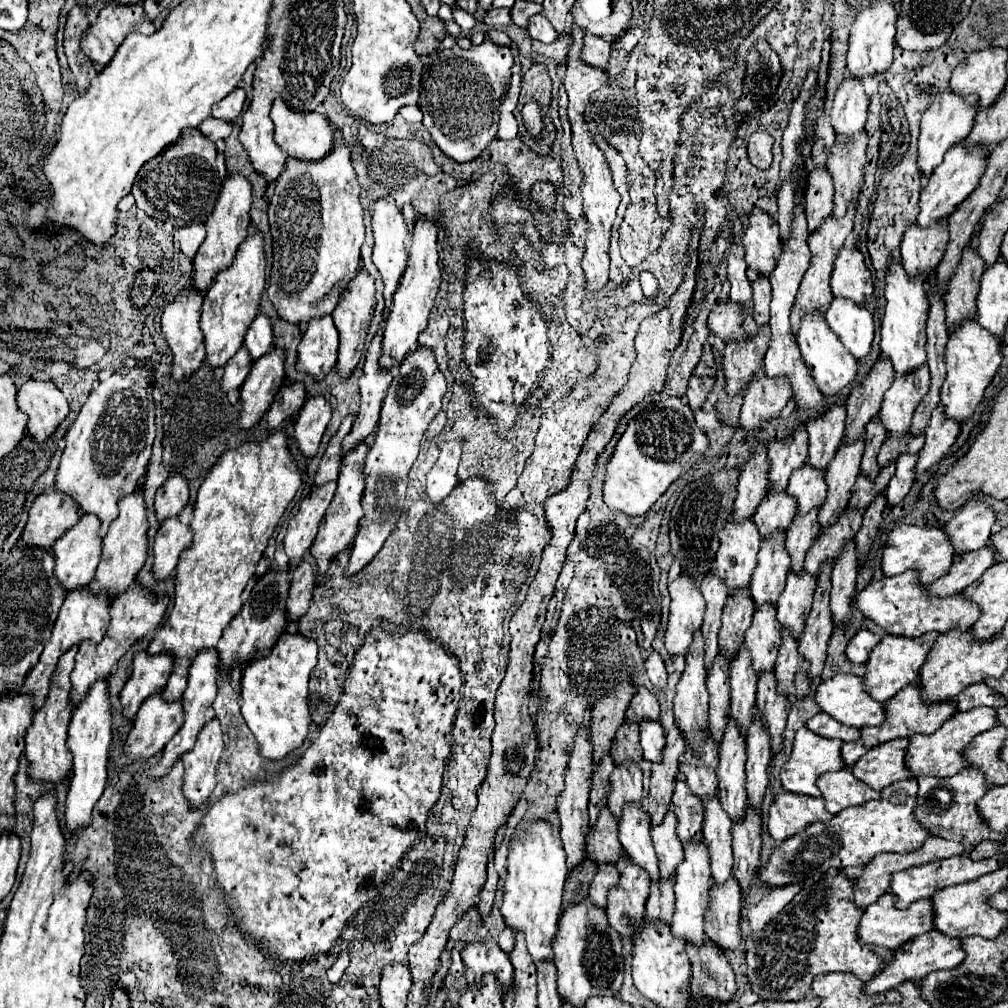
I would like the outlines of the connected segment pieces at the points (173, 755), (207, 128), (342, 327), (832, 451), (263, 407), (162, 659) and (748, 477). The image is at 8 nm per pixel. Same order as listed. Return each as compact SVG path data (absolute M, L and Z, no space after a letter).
M203 648L203 652L197 652L191 668L189 668L189 682L187 682L187 688L183 692L183 708L185 708L185 724L181 726L181 730L167 742L165 750L163 750L163 760L155 766L155 770L151 772L153 778L157 776L163 776L169 772L171 764L175 760L181 758L183 752L189 752L197 740L197 734L201 732L201 728L205 726L205 712L207 708L211 708L211 704L215 702L217 698L217 666L219 666L219 652L215 648Z
M207 118L207 120L199 126L199 130L201 130L209 140L217 142L217 140L225 140L225 138L231 134L233 124L231 124L231 122L225 122L225 120Z
M359 268L355 280L351 280L351 284L347 284L347 292L343 294L343 300L339 300L335 312L333 312L333 320L335 326L339 330L339 358L337 358L337 372L345 378L349 376L355 366L361 360L361 352L365 346L365 336L373 318L373 310L375 310L375 280L371 278L369 272L365 272L365 268Z
M841 404L829 408L821 418L807 422L809 432L809 458L811 468L827 470L829 462L835 458L837 448L843 442L845 430L845 408Z
M271 348L269 354L253 362L249 376L241 386L241 426L251 428L271 406L275 394L285 382L285 356L281 348Z
M141 650L135 654L133 674L127 680L125 688L121 690L121 704L125 718L133 718L145 698L165 688L171 670L173 670L171 652L149 654Z
M759 446L757 454L751 456L751 460L743 466L743 472L739 476L737 484L737 500L733 506L733 520L735 524L741 524L743 520L749 520L755 514L755 508L765 500L767 496L767 448Z

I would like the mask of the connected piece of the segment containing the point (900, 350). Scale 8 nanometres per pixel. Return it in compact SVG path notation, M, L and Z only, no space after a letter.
M899 260L891 264L891 272L885 280L885 316L881 322L881 352L883 358L893 364L895 376L907 376L909 372L915 372L919 366L925 364L925 322L929 314L929 302L925 296L925 284L915 278L911 280L907 272L903 272L903 266Z

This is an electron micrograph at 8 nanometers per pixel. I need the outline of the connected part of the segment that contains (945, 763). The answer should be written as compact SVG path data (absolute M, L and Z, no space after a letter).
M973 708L967 712L957 712L937 732L927 734L927 736L917 734L911 738L911 746L907 750L907 766L913 770L915 776L925 776L925 774L933 774L941 778L953 776L961 772L965 766L969 766L967 760L963 760L963 748L967 748L967 744L971 744L971 740L979 732L987 732L995 726L999 726L995 708Z

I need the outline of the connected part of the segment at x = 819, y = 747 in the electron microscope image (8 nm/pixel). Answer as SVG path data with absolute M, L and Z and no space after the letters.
M799 728L797 736L795 736L795 744L793 744L793 752L791 752L791 760L783 766L781 770L781 782L783 788L787 788L789 792L797 792L797 794L807 794L807 796L821 796L819 788L817 788L817 778L823 772L831 772L831 770L843 770L847 768L843 758L841 758L841 746L843 740L827 740L823 736L815 736L815 732L811 732L809 728Z

